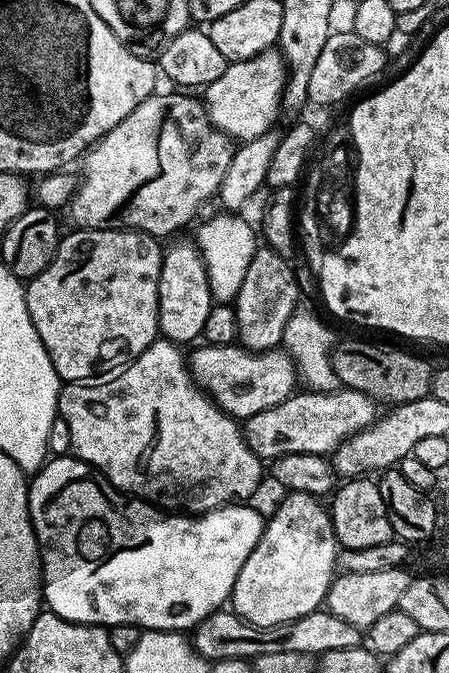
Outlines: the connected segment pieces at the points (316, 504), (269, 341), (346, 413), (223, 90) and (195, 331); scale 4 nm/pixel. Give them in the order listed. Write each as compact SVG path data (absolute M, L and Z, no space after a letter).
M289 492L283 498L280 509L267 517L260 541L236 579L234 608L249 622L291 624L317 611L325 603L338 568L338 545L329 509L310 494Z
M267 246L257 247L250 258L250 266L234 298L238 318L236 339L240 347L248 349L249 352L279 349L284 338L284 327L297 311L296 299L300 296L300 288L296 285L296 276L288 263L285 257L279 256L274 249Z
M353 388L300 390L278 406L270 406L270 410L262 410L262 414L254 414L243 421L242 431L250 450L262 462L271 462L286 454L328 456L339 444L370 427L378 419L376 408L377 401Z
M269 50L249 60L231 61L222 78L210 82L202 92L202 103L212 127L236 142L253 140L273 131L285 79L284 57L279 51Z
M195 243L176 244L169 252L167 249L160 262L158 278L159 335L181 346L199 341L203 337L206 318L210 315L213 303L214 297L208 286L204 260L200 257L200 249Z

